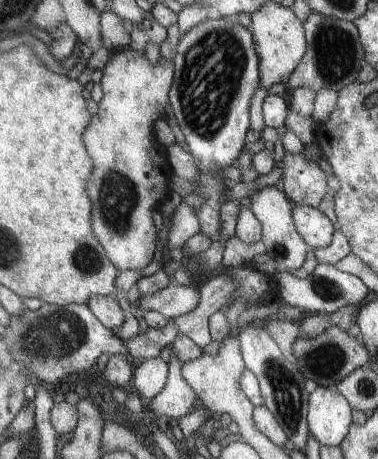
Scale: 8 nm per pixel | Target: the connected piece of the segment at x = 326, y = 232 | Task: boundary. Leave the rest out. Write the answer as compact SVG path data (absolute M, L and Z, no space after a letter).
M297 205L293 211L293 221L312 249L327 247L335 237L336 229L331 219L319 208Z

